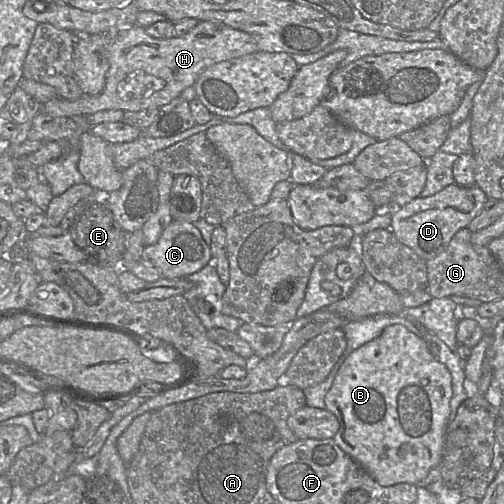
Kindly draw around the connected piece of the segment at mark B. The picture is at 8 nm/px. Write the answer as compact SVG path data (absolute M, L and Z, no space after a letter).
M393 324L387 326L378 337L363 344L348 355L335 375L331 388L325 395L325 405L326 409L332 412L339 420L339 430L334 436L336 444L381 486L391 486L397 483L416 485L428 475L431 469L439 466L441 463L446 427L451 412L451 397L452 378L445 364L441 363L431 353L427 342L421 336L411 332L402 324Z

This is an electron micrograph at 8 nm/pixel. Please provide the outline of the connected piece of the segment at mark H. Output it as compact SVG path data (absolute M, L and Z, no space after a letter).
M200 21L186 34L170 39L151 37L138 24L109 36L109 70L104 90L99 95L83 95L74 101L53 98L42 105L41 112L73 118L102 110L136 112L160 108L179 97L184 89L193 86L200 74L210 66L258 51L257 42L251 34L212 21Z

